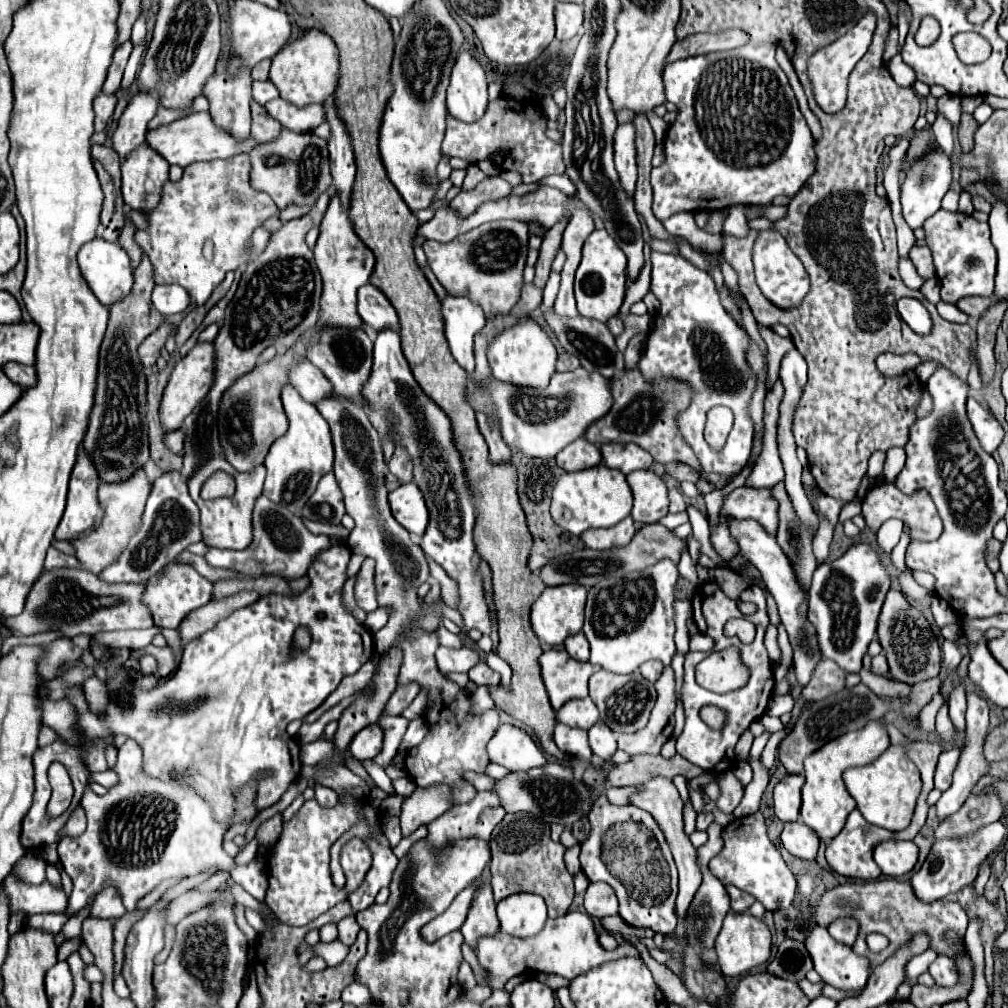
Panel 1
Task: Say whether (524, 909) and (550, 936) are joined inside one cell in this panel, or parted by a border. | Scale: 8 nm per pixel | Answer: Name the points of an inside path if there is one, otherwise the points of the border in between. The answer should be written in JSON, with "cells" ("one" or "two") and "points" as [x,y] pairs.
{"cells":"two","points":[[501,931],[518,938],[529,938],[541,932],[546,920],[549,919]]}

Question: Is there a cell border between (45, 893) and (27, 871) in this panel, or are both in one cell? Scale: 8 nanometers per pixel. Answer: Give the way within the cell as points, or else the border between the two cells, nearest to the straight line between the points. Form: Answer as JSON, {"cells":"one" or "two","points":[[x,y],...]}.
{"cells":"two","points":[[12,873],[15,873],[15,875],[17,875],[17,879],[19,879],[20,882],[33,884],[34,886],[39,886],[46,879]]}

